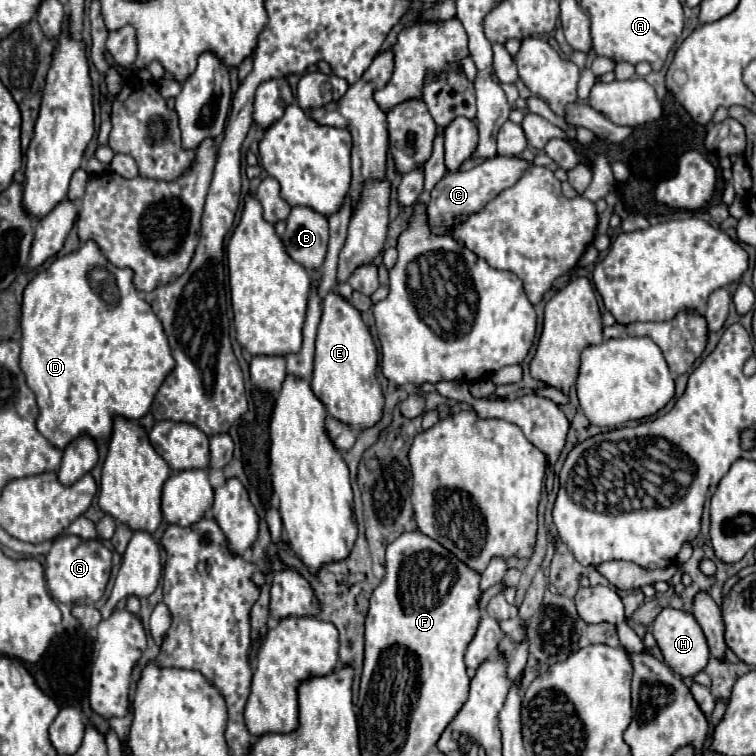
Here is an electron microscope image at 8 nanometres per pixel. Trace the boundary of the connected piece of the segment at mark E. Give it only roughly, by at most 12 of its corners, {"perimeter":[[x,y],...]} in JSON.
{"perimeter":[[323,300],[313,394],[353,430],[381,420],[379,354],[361,314]]}

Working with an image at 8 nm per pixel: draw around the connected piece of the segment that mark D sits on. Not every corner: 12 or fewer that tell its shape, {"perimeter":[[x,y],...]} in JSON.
{"perimeter":[[95,242],[27,284],[19,366],[59,450],[175,368]]}

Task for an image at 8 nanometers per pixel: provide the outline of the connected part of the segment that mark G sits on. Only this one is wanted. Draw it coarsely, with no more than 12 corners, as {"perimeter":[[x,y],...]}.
{"perimeter":[[101,540],[53,542],[45,580],[65,604],[97,602],[111,574]]}

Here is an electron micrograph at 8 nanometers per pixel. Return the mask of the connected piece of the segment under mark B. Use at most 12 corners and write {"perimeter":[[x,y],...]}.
{"perimeter":[[291,210],[281,242],[305,270],[321,268],[325,216]]}

